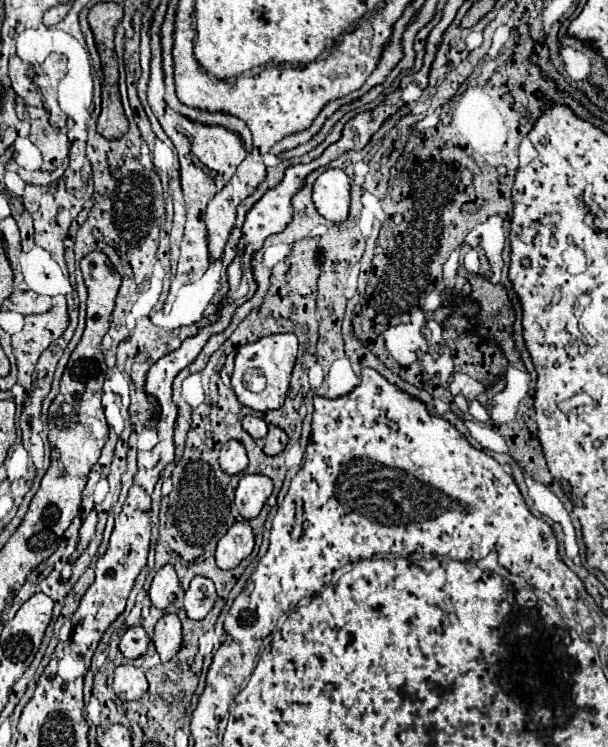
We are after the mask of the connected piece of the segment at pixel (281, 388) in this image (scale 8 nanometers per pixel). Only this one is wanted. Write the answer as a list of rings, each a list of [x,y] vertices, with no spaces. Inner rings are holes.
[[[271,334],[271,336],[265,336],[257,342],[253,342],[253,344],[239,346],[237,356],[235,356],[235,370],[233,370],[233,376],[231,376],[231,386],[233,386],[233,392],[237,394],[239,402],[247,408],[261,410],[261,412],[281,408],[285,394],[289,390],[289,376],[291,376],[295,358],[297,358],[297,348],[299,348],[299,342],[297,342],[295,334]],[[247,368],[259,368],[265,376],[265,388],[257,394],[249,392],[243,386],[243,374],[245,374]]]

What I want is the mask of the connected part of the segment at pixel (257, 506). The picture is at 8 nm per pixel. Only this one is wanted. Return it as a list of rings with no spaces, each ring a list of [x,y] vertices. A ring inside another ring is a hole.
[[[261,474],[243,476],[235,490],[235,506],[245,520],[259,516],[263,504],[273,492],[273,482]]]

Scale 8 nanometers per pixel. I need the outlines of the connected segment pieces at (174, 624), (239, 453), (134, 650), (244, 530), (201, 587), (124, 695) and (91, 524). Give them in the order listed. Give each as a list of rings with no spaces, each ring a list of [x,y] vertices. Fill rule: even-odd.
[[[165,614],[157,626],[155,626],[155,636],[153,644],[157,648],[157,654],[161,662],[171,660],[179,648],[181,648],[181,620],[177,614]]]
[[[231,440],[221,448],[221,456],[219,456],[219,464],[221,470],[225,474],[239,474],[247,468],[247,452],[243,448],[241,442]]]
[[[131,626],[125,630],[119,642],[119,650],[123,652],[125,658],[139,658],[147,652],[149,646],[149,636],[141,626]]]
[[[237,522],[233,524],[227,534],[217,542],[215,550],[215,560],[221,570],[231,570],[235,568],[243,558],[251,554],[255,546],[255,536],[253,530],[247,522]]]
[[[195,576],[191,580],[189,590],[185,592],[185,612],[193,620],[201,620],[207,616],[207,612],[213,608],[217,600],[215,586],[205,576]]]
[[[119,666],[115,668],[113,690],[121,700],[139,700],[147,692],[149,684],[141,668]]]
[[[93,508],[93,510],[89,512],[89,516],[87,516],[87,518],[83,520],[83,524],[81,524],[81,530],[79,530],[79,544],[77,544],[77,548],[75,548],[75,552],[71,554],[69,560],[77,560],[77,558],[85,552],[87,544],[91,542],[93,534],[95,534],[95,526],[97,526],[97,510]]]

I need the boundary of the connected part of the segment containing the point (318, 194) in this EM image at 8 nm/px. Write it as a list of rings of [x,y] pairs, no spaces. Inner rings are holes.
[[[325,170],[311,188],[311,198],[317,212],[331,222],[347,220],[349,188],[349,176],[343,170]]]

